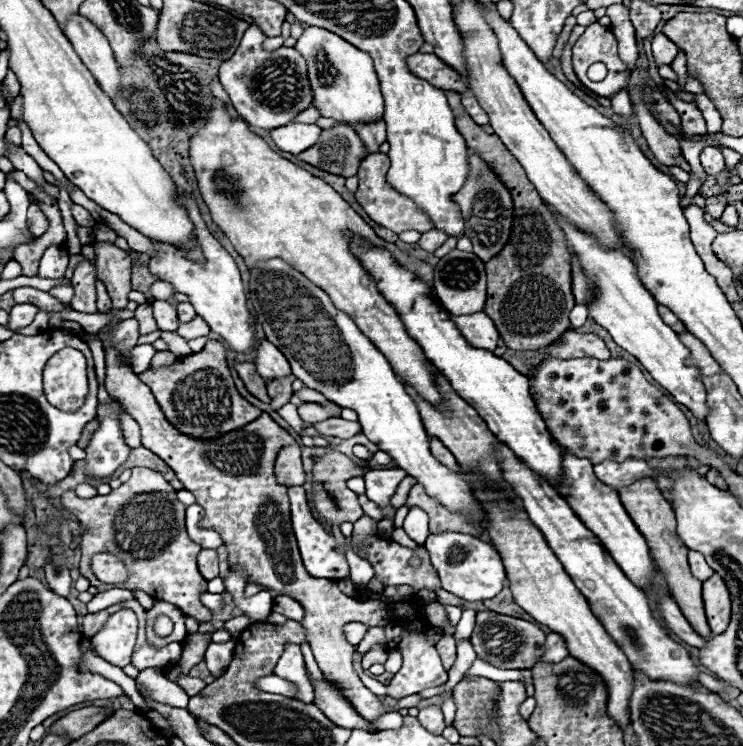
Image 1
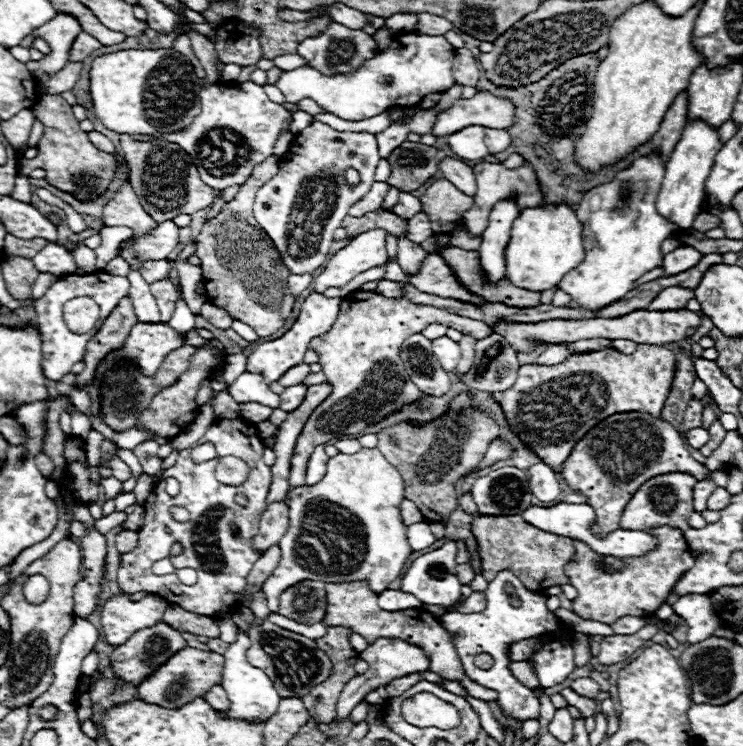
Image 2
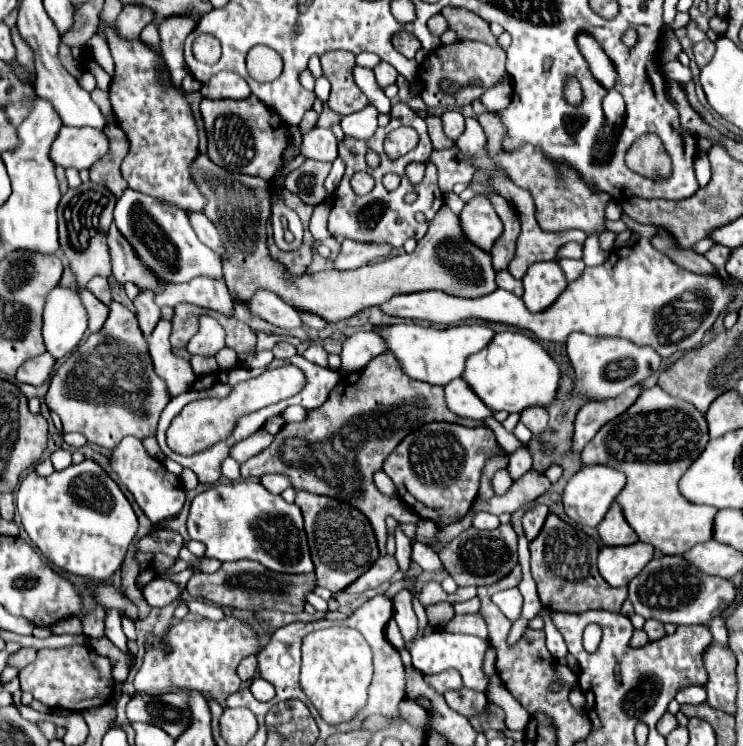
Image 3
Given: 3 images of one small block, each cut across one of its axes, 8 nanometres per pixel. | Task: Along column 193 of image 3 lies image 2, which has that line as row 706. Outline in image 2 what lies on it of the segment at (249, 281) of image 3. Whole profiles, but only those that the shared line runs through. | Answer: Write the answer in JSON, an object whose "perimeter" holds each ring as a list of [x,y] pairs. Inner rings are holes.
{"perimeter":[[[190,646],[178,650],[164,666],[154,670],[150,678],[144,678],[138,686],[138,698],[144,702],[152,702],[158,706],[168,706],[168,708],[178,708],[184,702],[190,702],[194,698],[204,698],[208,688],[214,684],[220,684],[222,680],[222,666],[224,666],[224,656],[214,654],[214,652],[204,652],[204,650],[194,650]]]}

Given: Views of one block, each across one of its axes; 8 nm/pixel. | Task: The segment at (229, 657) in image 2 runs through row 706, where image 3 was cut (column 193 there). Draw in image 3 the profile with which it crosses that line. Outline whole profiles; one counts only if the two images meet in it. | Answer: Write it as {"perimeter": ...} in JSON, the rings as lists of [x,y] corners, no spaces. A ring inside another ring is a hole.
{"perimeter":[[[130,188],[118,198],[114,210],[114,222],[120,234],[128,240],[134,254],[142,264],[164,284],[188,282],[196,276],[220,276],[222,278],[222,262],[208,246],[204,246],[194,234],[188,212],[180,210],[168,202],[156,200],[154,196],[146,196],[140,192],[132,192]]]}

